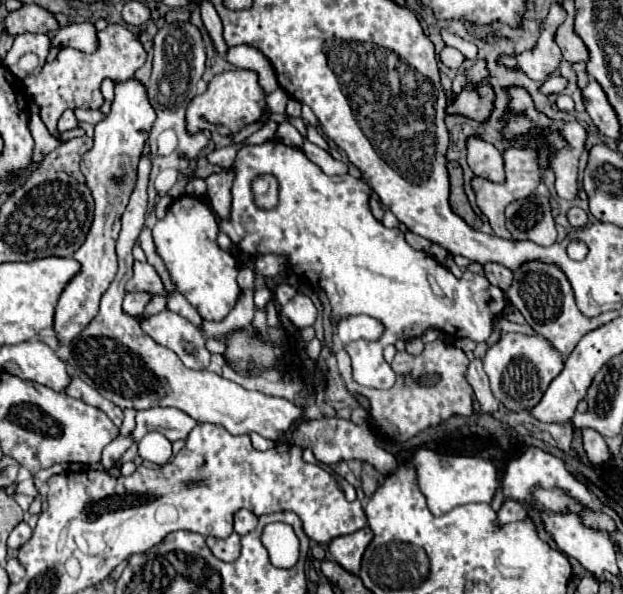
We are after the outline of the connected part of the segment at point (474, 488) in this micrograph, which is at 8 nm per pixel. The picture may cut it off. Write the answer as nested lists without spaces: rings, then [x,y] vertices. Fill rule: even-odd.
[[[417,450],[413,464],[417,468],[417,480],[433,516],[441,516],[459,504],[491,502],[495,490],[499,488],[497,468],[477,456],[441,456],[431,450]]]

